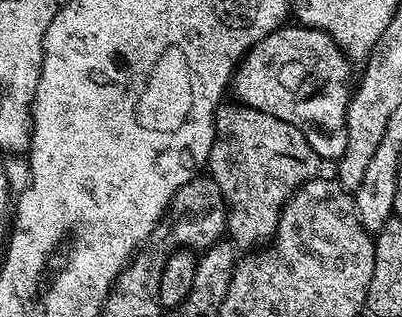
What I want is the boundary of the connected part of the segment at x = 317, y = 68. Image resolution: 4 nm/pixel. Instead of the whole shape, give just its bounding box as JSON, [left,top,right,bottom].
[232,25,352,161]

